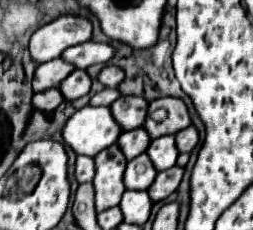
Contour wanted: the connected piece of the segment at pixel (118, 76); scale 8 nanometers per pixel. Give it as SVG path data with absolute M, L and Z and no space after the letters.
M112 65L104 67L104 69L100 71L100 75L98 75L98 79L100 79L106 87L116 87L116 85L120 85L122 77L126 77L126 73L122 73L120 67L112 67Z

